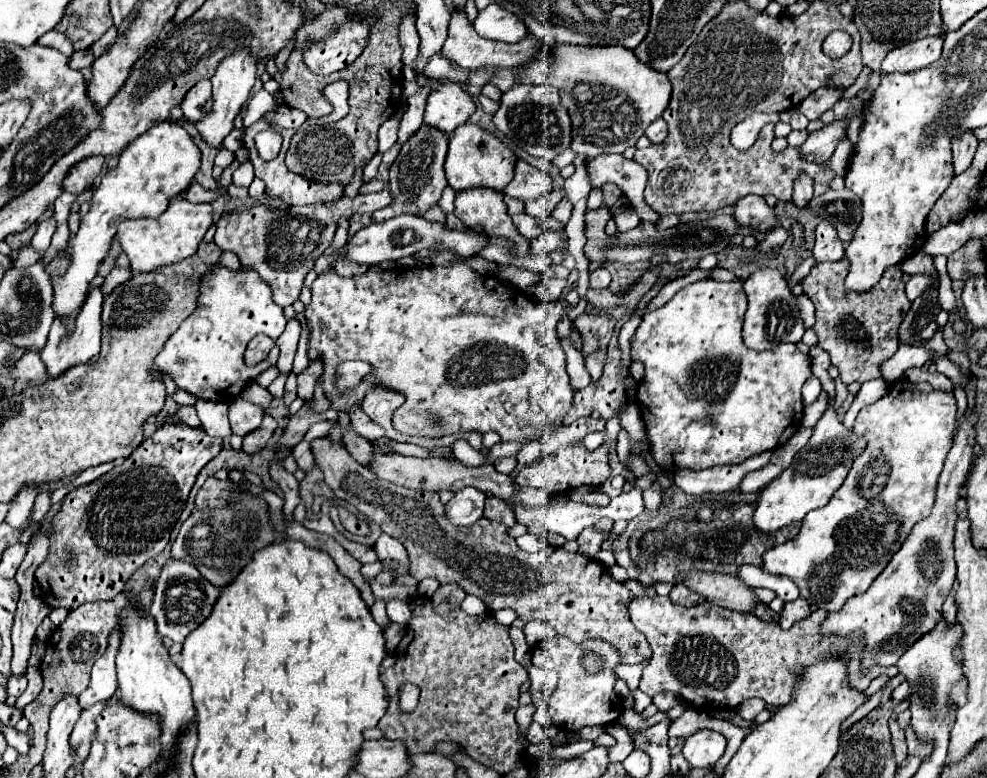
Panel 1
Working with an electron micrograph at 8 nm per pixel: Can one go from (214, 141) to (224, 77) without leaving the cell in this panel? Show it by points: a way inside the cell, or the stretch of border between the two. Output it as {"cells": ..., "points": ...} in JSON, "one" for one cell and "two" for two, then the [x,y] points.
{"cells":"one","points":[[221,109]]}

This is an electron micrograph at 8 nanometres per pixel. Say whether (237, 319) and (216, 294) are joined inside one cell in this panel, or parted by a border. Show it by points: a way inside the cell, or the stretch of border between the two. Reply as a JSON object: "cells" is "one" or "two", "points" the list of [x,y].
{"cells":"one","points":[[225,308]]}

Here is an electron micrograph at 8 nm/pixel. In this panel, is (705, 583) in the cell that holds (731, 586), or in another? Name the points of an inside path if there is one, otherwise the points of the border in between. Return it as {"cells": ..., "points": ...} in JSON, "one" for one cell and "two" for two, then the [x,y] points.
{"cells":"one","points":[[713,592]]}

